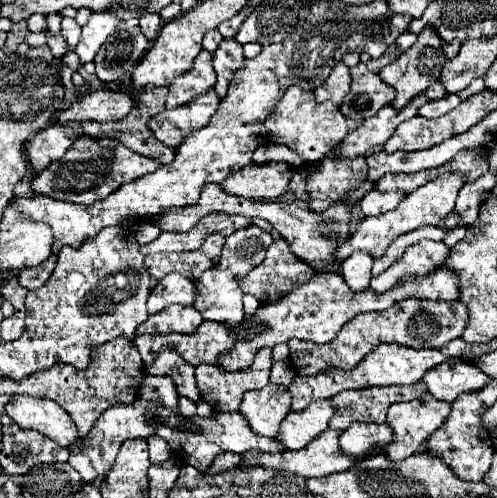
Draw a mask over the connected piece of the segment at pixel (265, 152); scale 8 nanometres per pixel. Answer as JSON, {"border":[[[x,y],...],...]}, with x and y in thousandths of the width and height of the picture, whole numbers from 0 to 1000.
{"border":[[[543,285],[525,289],[505,313],[509,329],[533,329],[533,325],[545,325],[545,321],[569,321],[569,325],[581,325],[586,333],[610,329],[610,321],[598,317],[598,309],[590,309],[590,301],[581,301],[577,293]]]}

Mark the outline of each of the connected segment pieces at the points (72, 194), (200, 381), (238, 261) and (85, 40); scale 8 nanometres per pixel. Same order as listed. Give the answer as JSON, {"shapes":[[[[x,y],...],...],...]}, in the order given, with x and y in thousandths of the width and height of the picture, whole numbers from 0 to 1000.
{"shapes":[[[[163,269],[123,321],[107,325],[82,349],[70,349],[62,378],[70,386],[91,390],[91,394],[111,398],[111,402],[187,410],[195,402],[215,398],[243,369],[268,365],[268,361],[276,361],[300,345],[312,345],[320,333],[324,333],[320,321],[296,317],[296,313],[284,313],[284,309],[260,301],[235,277],[219,277],[219,273],[187,277],[175,269]]],[[[533,695],[533,699],[525,699],[513,711],[509,731],[501,739],[493,739],[493,743],[453,747],[445,739],[404,731],[404,735],[392,739],[392,755],[396,755],[396,779],[404,787],[404,799],[412,807],[421,807],[433,827],[477,827],[481,807],[485,807],[485,795],[497,783],[525,783],[529,775],[541,771],[541,743],[545,743],[545,699]]],[[[501,454],[501,458],[477,462],[465,474],[457,474],[437,534],[429,534],[425,542],[412,542],[404,550],[404,558],[392,562],[388,618],[400,622],[412,643],[453,647],[453,651],[465,651],[465,655],[473,647],[485,647],[485,639],[493,639],[493,627],[489,627],[489,606],[485,606],[489,582],[481,578],[477,554],[501,550],[501,542],[509,542],[517,530],[525,530],[529,518],[533,518],[533,502],[545,486],[549,486],[545,470],[529,466],[517,454]]],[[[215,16],[215,20],[199,20],[199,24],[187,24],[179,44],[167,52],[167,68],[163,68],[163,80],[151,96],[163,129],[171,124],[183,124],[195,108],[195,100],[203,96],[203,88],[211,88],[211,76],[219,68],[227,68],[227,60],[235,56],[243,40],[235,36],[231,20]]]]}

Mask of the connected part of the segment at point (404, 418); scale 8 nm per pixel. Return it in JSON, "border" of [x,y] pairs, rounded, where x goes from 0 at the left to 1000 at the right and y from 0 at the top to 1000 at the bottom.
{"border":[[[855,787],[827,807],[791,811],[779,827],[779,851],[799,871],[791,896],[783,896],[783,920],[807,924],[839,908],[851,884],[859,884],[907,831],[907,811],[871,799]]]}

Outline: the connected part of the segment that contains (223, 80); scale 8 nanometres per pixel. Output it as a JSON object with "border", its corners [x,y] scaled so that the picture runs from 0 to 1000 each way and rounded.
{"border":[[[449,80],[441,88],[441,96],[429,104],[429,137],[437,149],[437,165],[429,173],[429,181],[437,185],[441,197],[453,197],[457,173],[469,157],[469,149],[493,129],[493,112],[489,112],[489,92],[473,80]]]}

